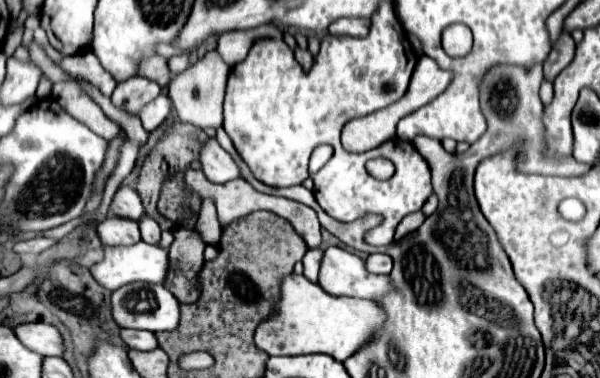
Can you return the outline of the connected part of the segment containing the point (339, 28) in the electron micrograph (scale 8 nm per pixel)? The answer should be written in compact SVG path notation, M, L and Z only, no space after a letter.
M338 18L338 22L330 24L330 34L346 34L346 36L354 36L354 38L364 38L370 30L370 20L364 18Z

